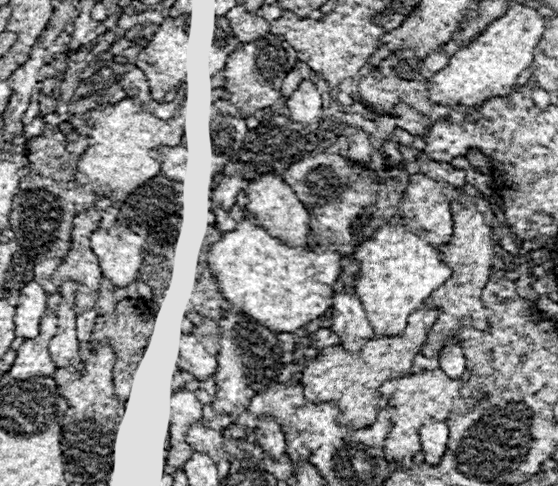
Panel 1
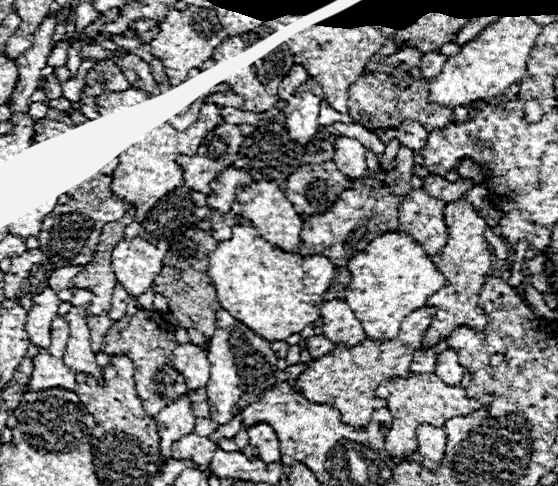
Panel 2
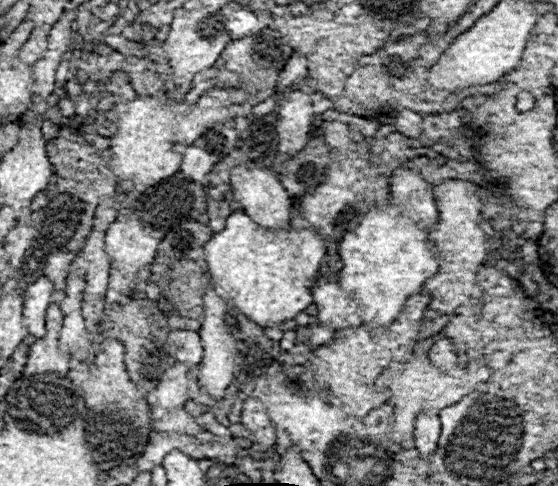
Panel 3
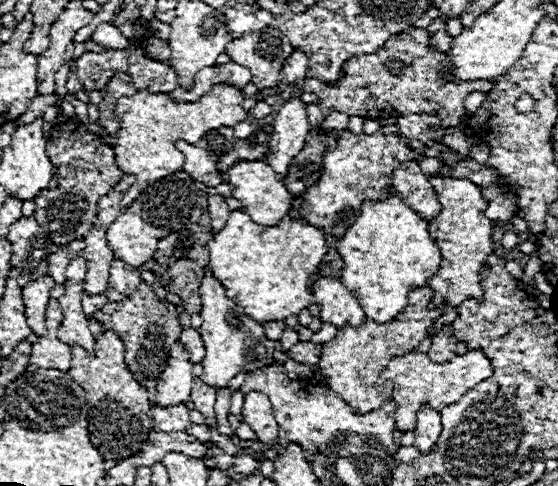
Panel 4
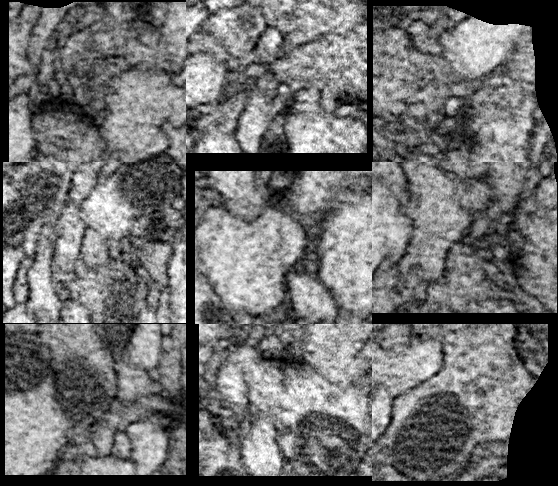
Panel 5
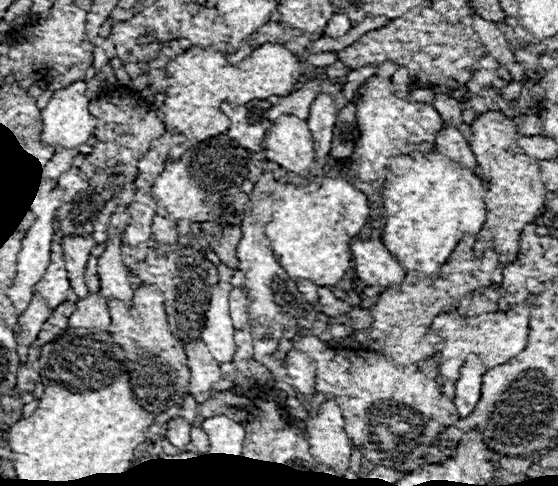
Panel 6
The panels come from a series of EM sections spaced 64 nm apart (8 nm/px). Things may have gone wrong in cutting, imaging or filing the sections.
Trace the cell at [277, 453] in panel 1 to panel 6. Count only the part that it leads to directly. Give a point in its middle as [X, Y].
[302, 370]

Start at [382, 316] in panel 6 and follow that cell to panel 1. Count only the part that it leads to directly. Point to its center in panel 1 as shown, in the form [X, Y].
[349, 382]

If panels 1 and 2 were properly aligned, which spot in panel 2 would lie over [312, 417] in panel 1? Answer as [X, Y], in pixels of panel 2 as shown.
[306, 422]

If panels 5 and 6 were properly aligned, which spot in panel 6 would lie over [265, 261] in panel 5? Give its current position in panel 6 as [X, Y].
[329, 232]

